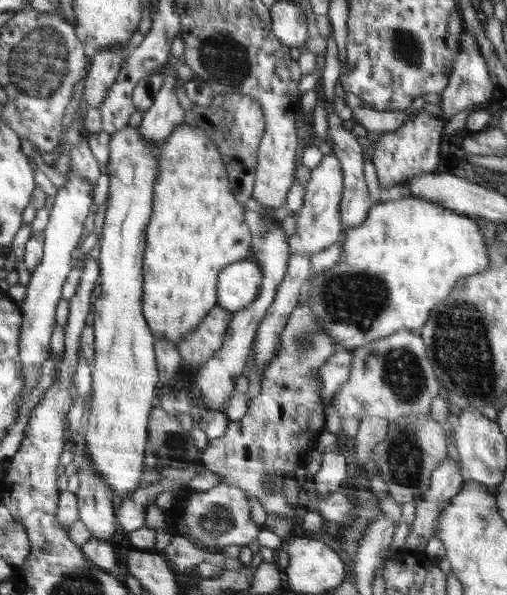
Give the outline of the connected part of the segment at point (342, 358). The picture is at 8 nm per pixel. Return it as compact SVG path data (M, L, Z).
M339 349L338 352L320 368L317 378L321 381L321 398L330 403L332 397L349 381L352 371L354 351Z

